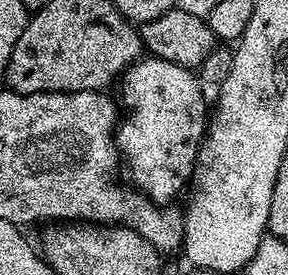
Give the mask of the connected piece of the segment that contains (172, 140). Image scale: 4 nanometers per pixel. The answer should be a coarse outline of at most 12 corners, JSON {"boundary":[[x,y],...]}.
{"boundary":[[153,56],[120,79],[116,149],[170,204],[208,129],[204,87]]}

